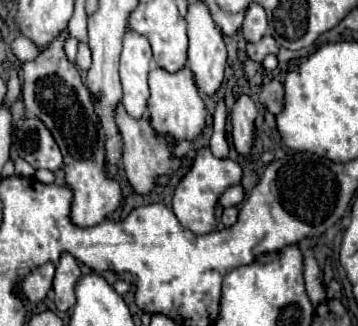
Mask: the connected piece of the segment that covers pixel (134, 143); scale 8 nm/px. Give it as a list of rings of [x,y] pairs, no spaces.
[[[115,107],[115,123],[117,123],[121,139],[123,139],[121,165],[125,169],[125,175],[129,179],[131,187],[137,193],[149,193],[159,175],[173,175],[181,167],[183,161],[173,155],[173,147],[175,147],[177,141],[173,137],[169,137],[169,135],[157,135],[153,131],[149,119],[145,119],[145,117],[133,119],[131,115],[127,115],[125,109],[117,109]]]

